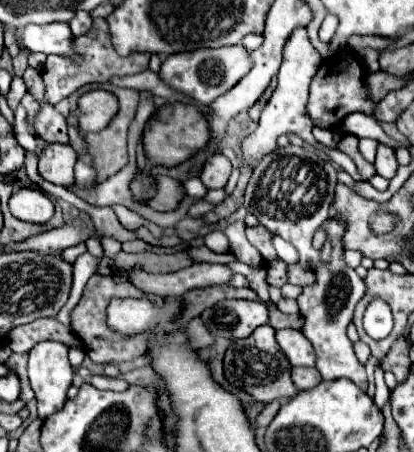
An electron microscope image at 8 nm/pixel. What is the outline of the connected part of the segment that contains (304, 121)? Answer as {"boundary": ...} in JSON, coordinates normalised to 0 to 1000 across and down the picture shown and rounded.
{"boundary":[[[717,62],[703,80],[698,80],[698,93],[688,97],[684,106],[684,142],[674,150],[674,186],[669,195],[659,199],[650,226],[640,230],[635,248],[630,248],[630,261],[621,270],[621,283],[587,305],[582,314],[582,336],[587,336],[587,358],[597,372],[616,372],[645,341],[655,341],[664,327],[669,327],[669,305],[679,296],[713,296],[722,305],[732,305],[742,319],[780,332],[804,358],[814,358],[838,385],[848,385],[857,398],[872,398],[872,389],[862,385],[862,372],[853,363],[853,354],[843,354],[824,332],[809,332],[809,327],[795,327],[795,323],[780,323],[775,314],[761,310],[761,301],[751,296],[756,288],[756,270],[751,261],[742,257],[742,212],[746,212],[746,186],[756,177],[756,168],[766,164],[771,155],[771,142],[775,142],[775,119],[756,106],[756,97],[746,93],[742,84],[742,66],[737,62]]]}

